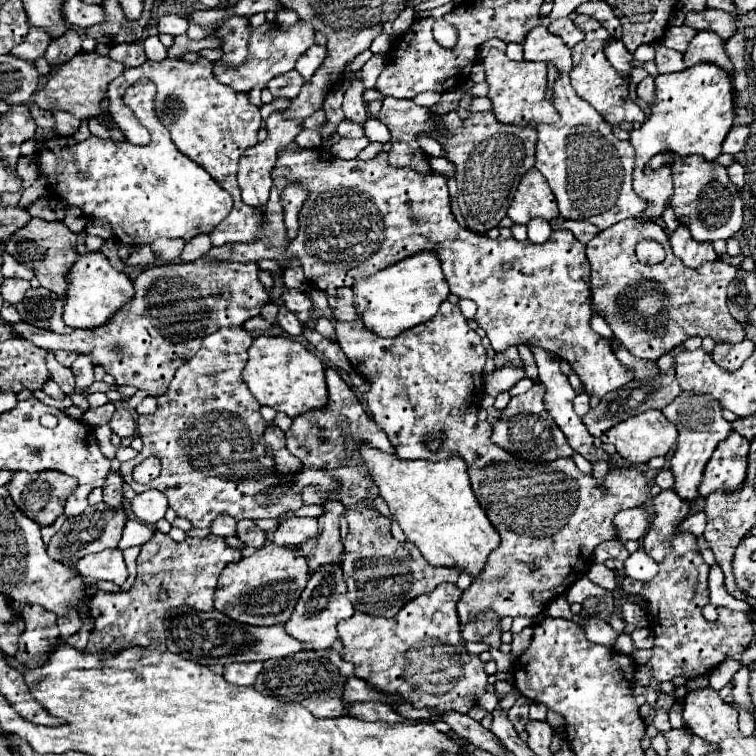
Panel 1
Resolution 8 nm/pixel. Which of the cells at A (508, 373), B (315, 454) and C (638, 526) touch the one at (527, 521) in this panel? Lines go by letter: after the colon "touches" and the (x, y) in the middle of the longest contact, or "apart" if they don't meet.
A: touches (483, 383)
B: touches (379, 426)
C: touches (617, 513)

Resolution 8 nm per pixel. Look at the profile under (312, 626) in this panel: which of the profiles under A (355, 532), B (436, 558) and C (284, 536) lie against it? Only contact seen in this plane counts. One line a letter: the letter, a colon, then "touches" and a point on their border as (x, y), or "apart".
A: touches (346, 588)
B: apart
C: apart

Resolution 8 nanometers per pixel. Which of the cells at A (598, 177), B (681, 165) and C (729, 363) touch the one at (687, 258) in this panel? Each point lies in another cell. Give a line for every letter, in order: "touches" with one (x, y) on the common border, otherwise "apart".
A: apart
B: touches (692, 236)
C: apart

